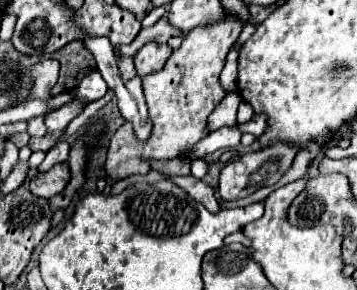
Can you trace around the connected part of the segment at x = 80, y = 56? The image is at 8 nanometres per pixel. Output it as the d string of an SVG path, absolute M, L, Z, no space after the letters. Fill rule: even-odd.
M80 41L68 43L64 49L56 51L50 57L60 61L60 79L54 85L52 95L76 89L80 85L82 77L96 69L96 61L94 61L92 53Z

